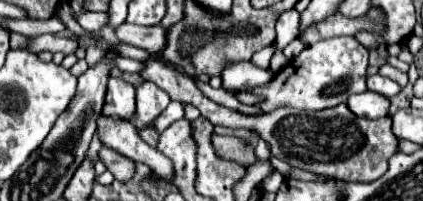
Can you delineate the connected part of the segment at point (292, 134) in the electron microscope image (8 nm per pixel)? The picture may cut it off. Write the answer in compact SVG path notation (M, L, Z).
M146 59L142 61L144 69L140 71L140 77L144 81L154 81L160 89L164 89L170 99L180 103L194 103L200 113L210 119L214 125L230 127L230 129L248 129L256 137L268 143L268 149L272 157L282 159L290 163L292 167L306 169L316 175L340 179L340 181L362 181L370 183L378 177L382 177L388 169L388 159L398 153L400 139L392 133L392 119L364 119L356 117L346 103L336 105L332 109L322 111L296 111L290 107L280 107L272 113L258 113L258 115L244 115L240 111L232 111L224 105L214 103L208 99L196 81L192 77L186 77L178 69L170 67L168 63L160 59Z

